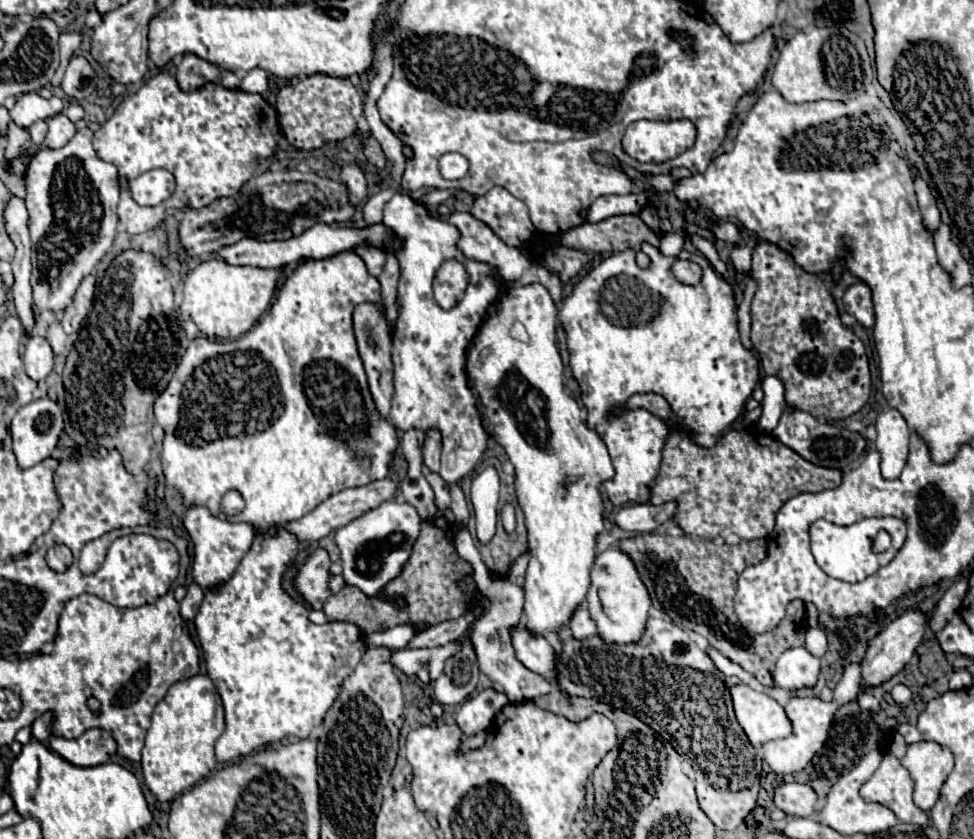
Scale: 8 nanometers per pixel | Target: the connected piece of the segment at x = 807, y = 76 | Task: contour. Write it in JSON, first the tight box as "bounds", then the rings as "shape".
{"bounds":[772,28,858,104],"shape":[[[812,28],[810,32],[798,32],[794,38],[786,42],[772,74],[772,86],[782,94],[784,100],[800,104],[812,100],[850,100],[858,96],[856,82],[854,82],[854,90],[844,90],[838,86],[830,86],[830,82],[826,80],[824,62],[822,62],[822,44],[832,34],[834,34],[832,28]]]}

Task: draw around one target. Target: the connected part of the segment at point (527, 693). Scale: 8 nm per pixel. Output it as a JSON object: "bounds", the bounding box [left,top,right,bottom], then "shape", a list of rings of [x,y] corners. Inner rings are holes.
{"bounds":[454,530,552,702],"shape":[[[460,530],[454,536],[456,542],[456,550],[458,554],[468,560],[474,568],[474,580],[478,590],[490,600],[490,608],[488,612],[472,626],[470,638],[472,644],[476,648],[476,656],[478,656],[478,664],[480,670],[496,684],[500,684],[504,688],[504,694],[508,696],[510,702],[522,702],[522,700],[530,700],[542,694],[548,694],[552,690],[552,686],[538,674],[530,672],[522,662],[518,662],[518,658],[514,656],[514,648],[512,648],[512,628],[520,622],[522,618],[522,602],[524,602],[524,594],[522,588],[508,582],[508,580],[500,580],[500,578],[492,578],[488,568],[484,566],[484,562],[480,560],[480,554],[468,534],[468,530]]]}

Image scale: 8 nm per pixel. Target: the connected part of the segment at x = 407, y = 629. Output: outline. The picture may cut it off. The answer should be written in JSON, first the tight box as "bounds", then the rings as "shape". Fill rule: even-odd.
{"bounds":[364,626,420,650],"shape":[[[394,626],[394,628],[384,630],[384,632],[368,634],[368,636],[364,638],[366,650],[378,648],[378,646],[384,646],[384,648],[390,648],[390,650],[400,650],[400,648],[406,646],[406,642],[408,642],[418,630],[420,630],[420,628],[416,628],[416,626]]]}

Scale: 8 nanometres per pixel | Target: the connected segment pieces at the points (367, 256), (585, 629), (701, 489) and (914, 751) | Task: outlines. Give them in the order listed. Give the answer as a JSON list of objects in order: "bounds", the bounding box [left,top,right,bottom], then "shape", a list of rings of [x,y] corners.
[{"bounds":[356,246,386,276],"shape":[[[358,246],[356,248],[356,254],[366,262],[368,270],[374,274],[374,276],[380,276],[380,272],[384,270],[384,264],[386,264],[386,254],[384,250],[376,248],[376,246]]]},{"bounds":[570,604,596,642],"shape":[[[584,604],[576,610],[574,618],[570,620],[570,630],[572,630],[572,636],[574,636],[576,640],[580,640],[580,642],[584,642],[584,640],[596,636],[594,620],[590,618],[590,614],[588,614],[588,610],[586,610]]]},{"bounds":[652,426,842,540],"shape":[[[676,426],[664,444],[664,456],[652,504],[676,502],[674,522],[688,536],[718,538],[736,534],[744,540],[766,538],[774,530],[774,516],[782,502],[802,492],[822,492],[842,482],[842,472],[822,468],[778,442],[770,434],[752,436],[746,430],[726,432],[716,446],[698,446],[692,434]]]},{"bounds":[900,742,954,812],"shape":[[[918,742],[908,746],[900,762],[914,778],[914,804],[928,812],[938,800],[942,782],[954,768],[952,752],[936,742]]]}]

